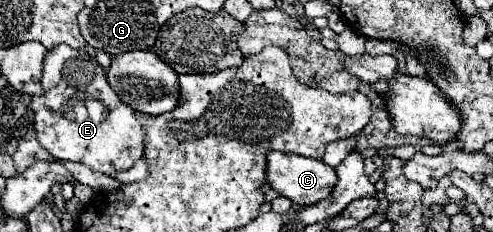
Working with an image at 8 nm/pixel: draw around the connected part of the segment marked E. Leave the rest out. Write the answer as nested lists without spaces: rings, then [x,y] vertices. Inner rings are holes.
[[[60,44],[56,49],[50,49],[44,57],[44,73],[42,73],[42,89],[44,95],[32,97],[34,123],[36,123],[36,139],[40,145],[56,159],[62,161],[78,161],[88,165],[94,171],[104,175],[112,175],[118,171],[126,171],[134,165],[136,159],[144,153],[144,129],[140,129],[134,111],[118,99],[104,77],[104,69],[95,58],[84,60],[81,53],[68,45]]]

